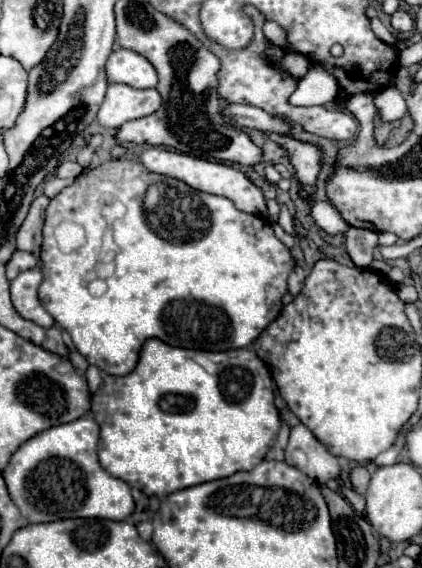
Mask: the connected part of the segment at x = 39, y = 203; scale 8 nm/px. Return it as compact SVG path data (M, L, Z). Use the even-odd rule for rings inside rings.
M44 194L34 198L34 202L30 206L30 212L28 212L24 224L20 226L18 236L16 236L20 250L32 252L32 254L40 252L40 246L42 246L42 226L44 226L44 210L46 210L48 204L50 204L50 200Z

